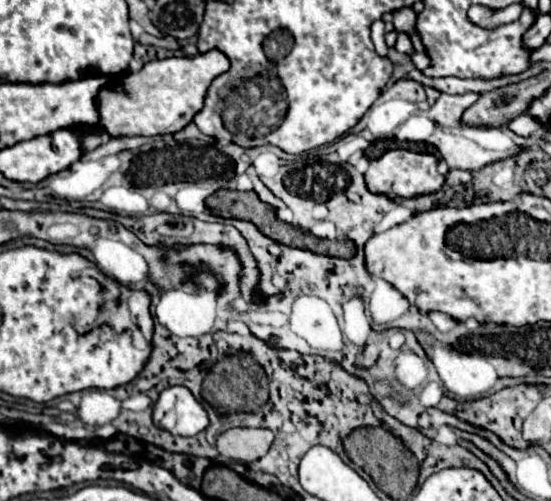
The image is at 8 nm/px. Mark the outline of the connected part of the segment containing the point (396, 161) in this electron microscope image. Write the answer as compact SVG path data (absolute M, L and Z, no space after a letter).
M389 150L381 158L371 160L365 172L367 190L373 194L393 194L399 198L417 198L421 194L435 194L445 184L445 174L439 172L439 158L433 154L419 154L409 150Z

